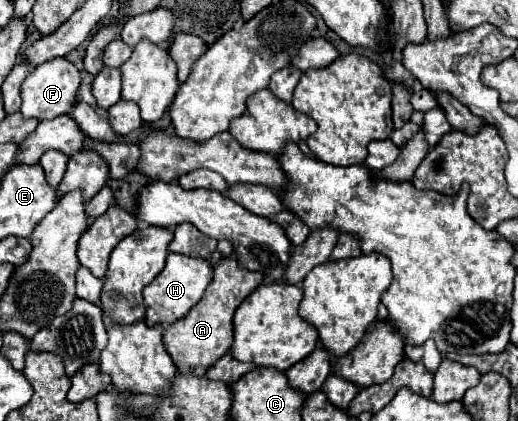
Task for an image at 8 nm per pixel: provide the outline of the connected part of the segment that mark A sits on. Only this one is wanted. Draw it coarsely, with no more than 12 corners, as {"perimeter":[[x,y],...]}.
{"perimeter":[[234,253],[202,301],[164,333],[178,373],[204,377],[230,351],[232,317],[262,275]]}

